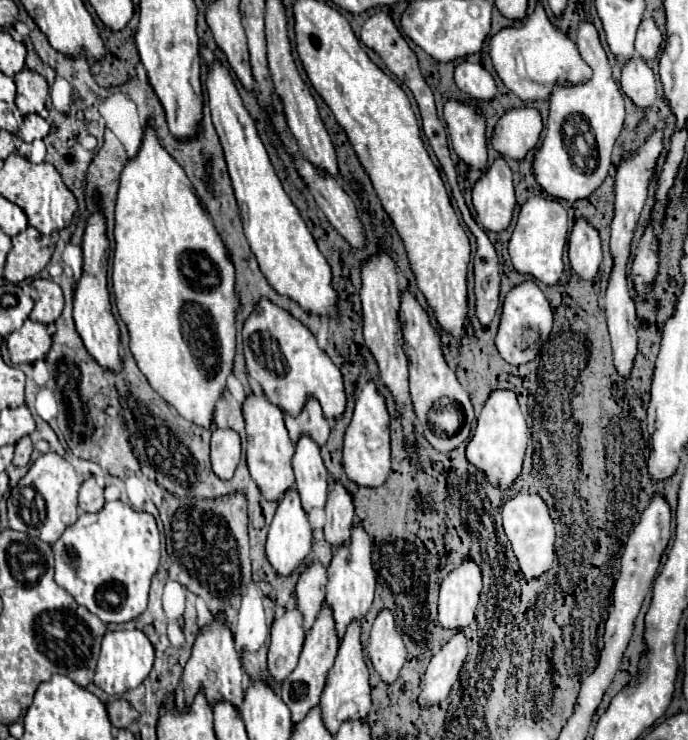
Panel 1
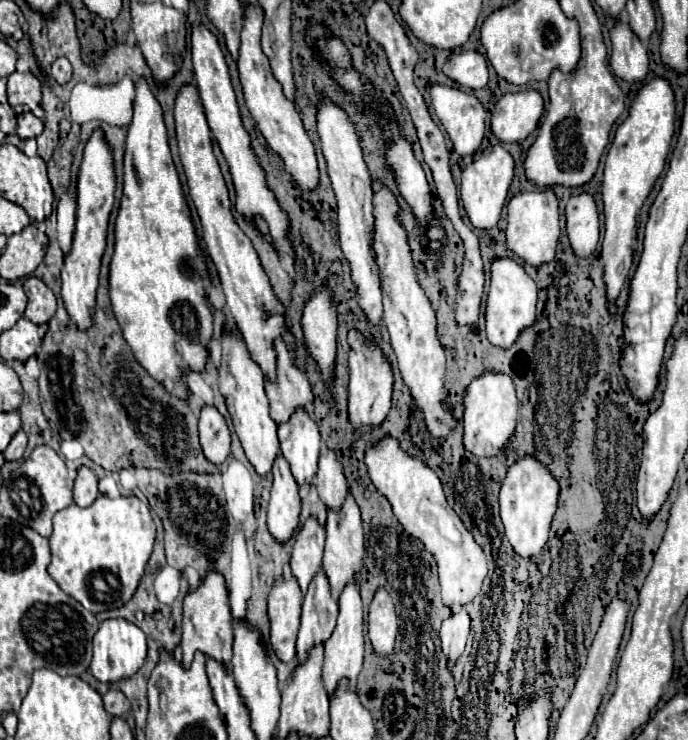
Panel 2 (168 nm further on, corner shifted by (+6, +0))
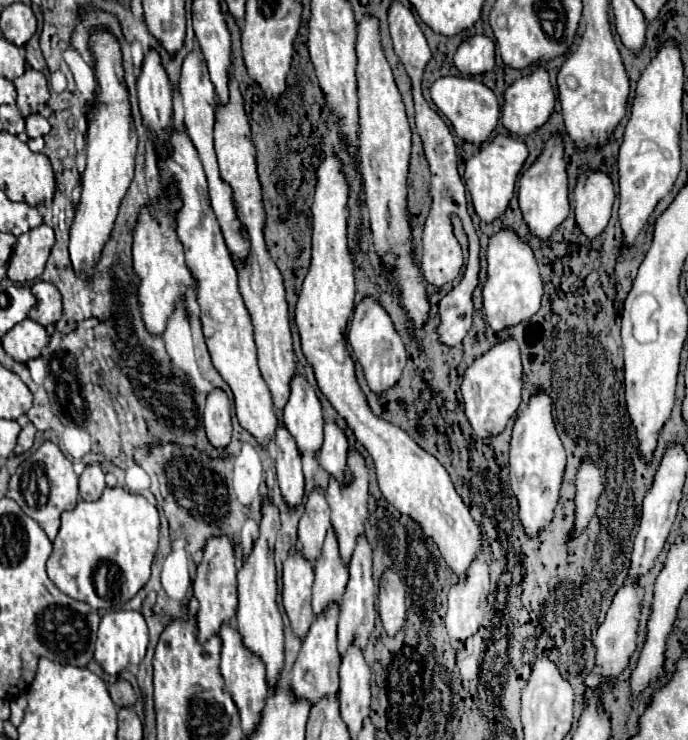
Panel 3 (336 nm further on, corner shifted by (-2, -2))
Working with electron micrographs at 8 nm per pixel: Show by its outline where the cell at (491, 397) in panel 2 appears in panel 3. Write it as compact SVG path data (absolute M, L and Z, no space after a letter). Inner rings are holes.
M508 337L492 345L484 355L476 357L472 365L466 369L460 385L462 397L464 397L464 407L466 407L466 417L476 431L480 439L492 437L504 431L508 419L516 413L522 397L522 363L520 363L520 349L518 343Z

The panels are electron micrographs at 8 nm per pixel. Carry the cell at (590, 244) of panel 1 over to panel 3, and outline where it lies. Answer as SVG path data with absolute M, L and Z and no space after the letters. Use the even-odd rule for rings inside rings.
M580 169L574 187L576 223L582 233L596 237L604 231L610 219L612 203L616 199L610 175L594 169Z

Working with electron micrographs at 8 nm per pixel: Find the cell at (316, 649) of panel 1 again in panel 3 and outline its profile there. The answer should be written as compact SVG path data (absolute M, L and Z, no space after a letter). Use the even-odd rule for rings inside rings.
M330 527L326 533L326 541L322 545L320 557L314 561L314 593L312 607L314 613L322 613L328 603L340 603L344 587L348 583L348 567L340 561L340 551L336 545L336 533Z

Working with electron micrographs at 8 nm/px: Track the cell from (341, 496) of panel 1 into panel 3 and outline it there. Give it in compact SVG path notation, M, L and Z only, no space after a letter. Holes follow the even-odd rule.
M326 421L324 443L322 443L322 449L318 451L320 465L338 481L342 481L346 473L346 455L348 455L348 441L344 431L334 421Z

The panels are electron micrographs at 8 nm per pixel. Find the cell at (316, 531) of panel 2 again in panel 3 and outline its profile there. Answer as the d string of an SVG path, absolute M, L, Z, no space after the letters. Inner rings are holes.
M314 487L308 493L304 515L300 517L300 525L298 525L298 545L306 559L310 561L318 559L328 527L330 527L330 509L326 503L324 489Z

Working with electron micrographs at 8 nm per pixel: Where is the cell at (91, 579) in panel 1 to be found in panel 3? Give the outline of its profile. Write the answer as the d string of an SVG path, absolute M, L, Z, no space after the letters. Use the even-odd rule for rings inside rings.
M106 487L104 495L98 501L78 499L72 511L62 513L60 531L52 543L52 555L48 557L46 571L48 577L72 599L88 603L92 609L114 609L116 595L118 607L130 601L150 579L150 565L158 547L158 529L160 519L158 511L152 503L148 503L142 495L128 493L120 487Z

